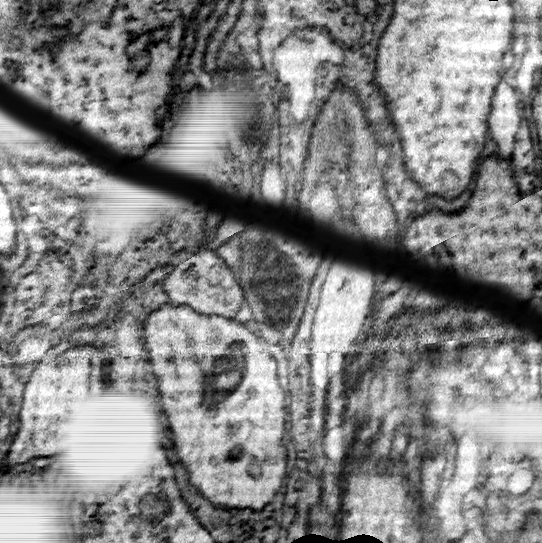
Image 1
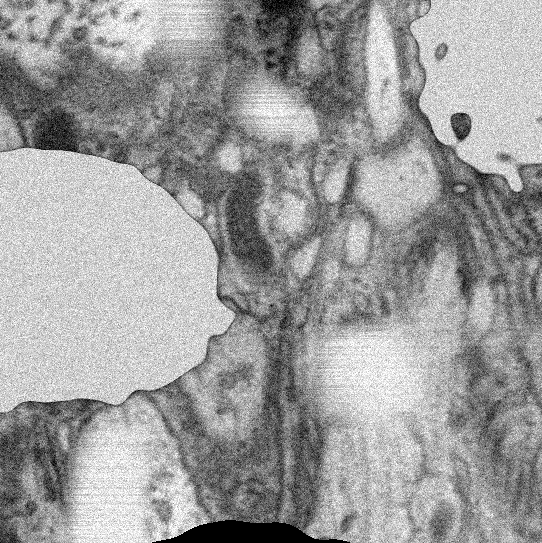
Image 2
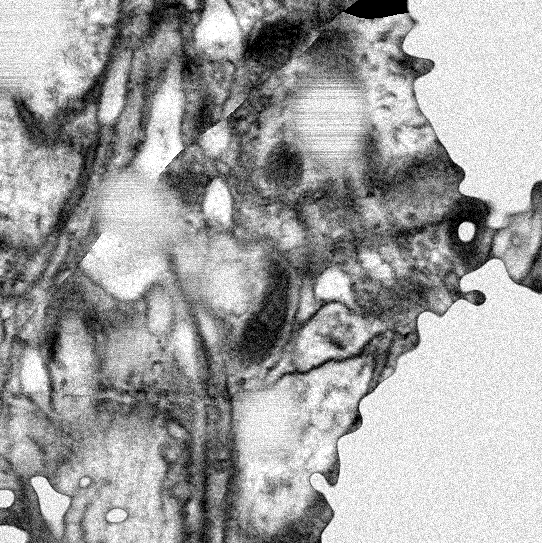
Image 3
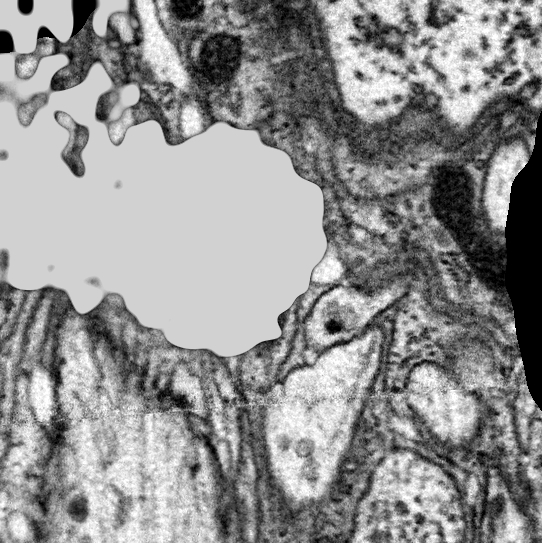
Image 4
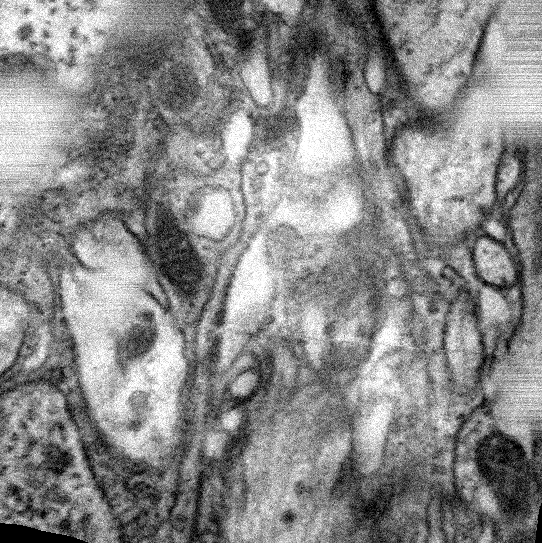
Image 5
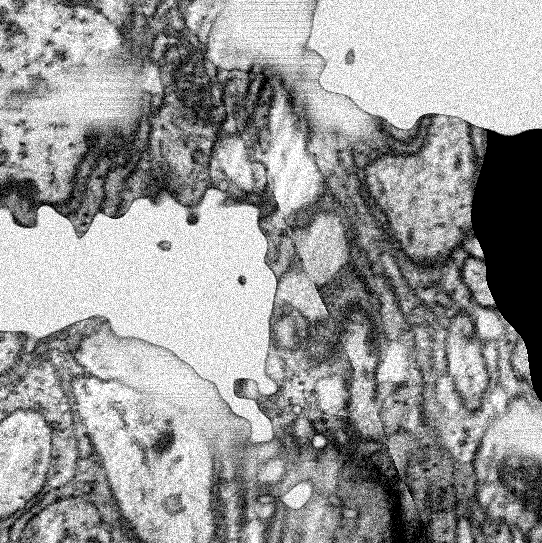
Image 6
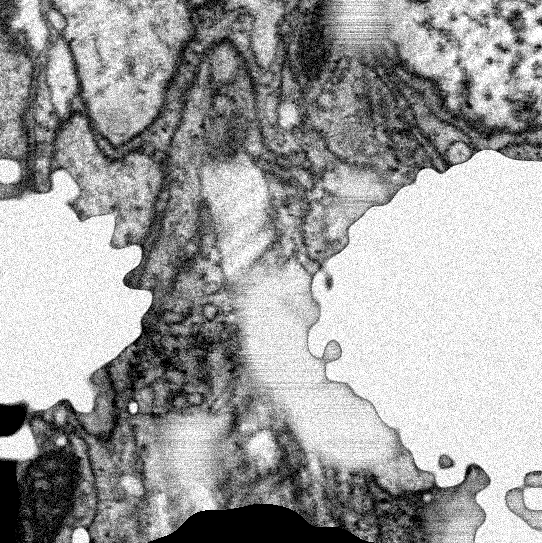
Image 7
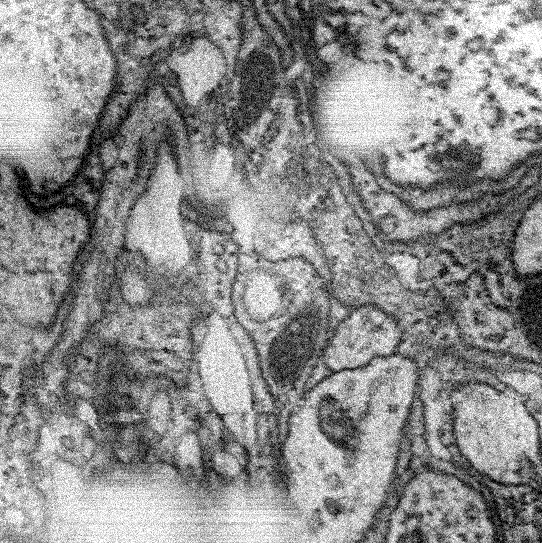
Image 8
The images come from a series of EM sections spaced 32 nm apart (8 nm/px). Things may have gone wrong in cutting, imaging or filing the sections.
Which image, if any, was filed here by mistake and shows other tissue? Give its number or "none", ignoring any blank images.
none

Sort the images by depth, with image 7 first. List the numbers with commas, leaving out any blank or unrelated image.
7, 1, 8, 5, 6, 3, 2, 4

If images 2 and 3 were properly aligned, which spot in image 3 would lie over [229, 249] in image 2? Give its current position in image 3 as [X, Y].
[287, 324]

